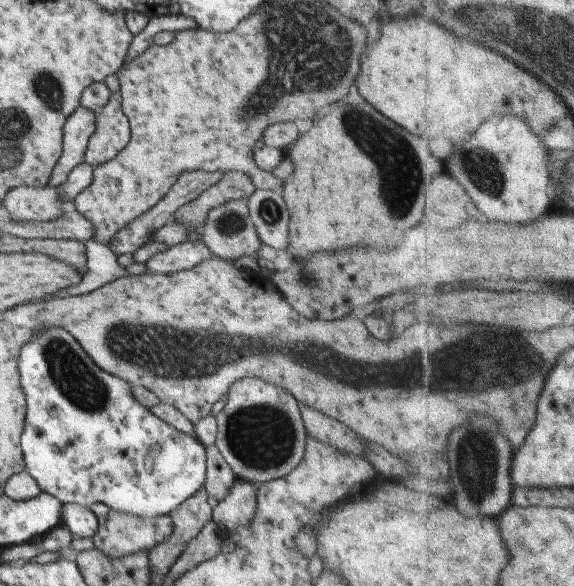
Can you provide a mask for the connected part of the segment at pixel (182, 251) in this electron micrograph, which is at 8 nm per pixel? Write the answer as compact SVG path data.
M200 239L185 240L175 246L169 247L165 252L158 252L151 256L145 263L147 271L155 274L173 274L195 268L201 262L207 260L220 260L207 248L207 245Z

